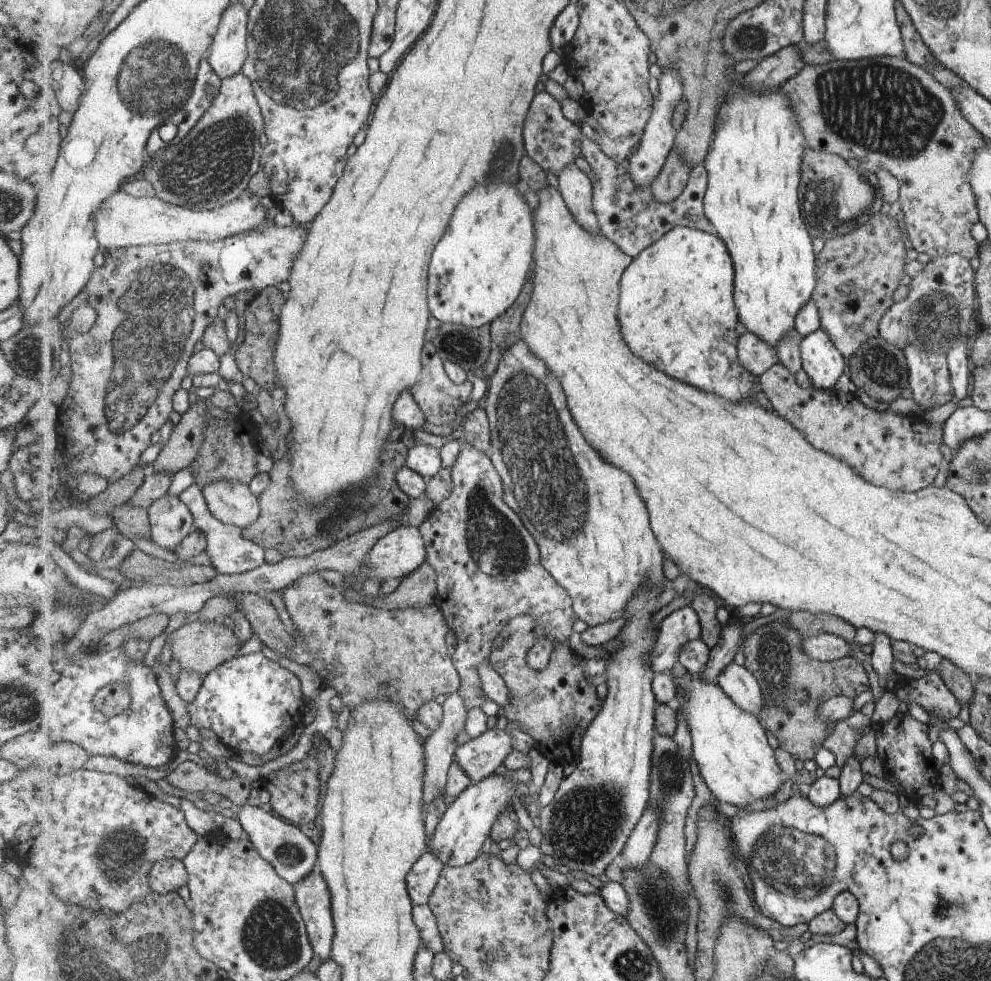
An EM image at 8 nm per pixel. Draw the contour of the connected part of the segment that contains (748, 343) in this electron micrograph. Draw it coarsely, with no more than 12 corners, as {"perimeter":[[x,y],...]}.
{"perimeter":[[747,330],[738,357],[760,377],[780,362],[777,349]]}

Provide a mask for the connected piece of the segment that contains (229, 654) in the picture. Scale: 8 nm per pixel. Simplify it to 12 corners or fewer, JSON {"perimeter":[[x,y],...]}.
{"perimeter":[[217,621],[171,636],[173,659],[207,676],[243,642]]}

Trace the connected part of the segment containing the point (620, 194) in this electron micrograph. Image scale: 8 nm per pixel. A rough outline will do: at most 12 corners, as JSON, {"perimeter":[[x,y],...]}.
{"perimeter":[[584,137],[600,232],[633,258],[676,226],[718,234],[699,163],[660,203]]}

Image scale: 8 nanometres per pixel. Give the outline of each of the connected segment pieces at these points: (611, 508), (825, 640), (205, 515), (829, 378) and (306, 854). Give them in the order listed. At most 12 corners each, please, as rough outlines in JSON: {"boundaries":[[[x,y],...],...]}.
{"boundaries":[[[517,342],[487,384],[490,457],[545,568],[595,626],[665,590],[625,469]],[[823,633],[803,640],[804,651],[820,661],[851,652],[841,635]],[[192,484],[179,498],[206,533],[209,564],[245,577],[265,564],[265,549],[240,526],[219,520]],[[823,328],[801,343],[802,368],[817,389],[835,388],[849,365]],[[234,809],[261,856],[294,885],[319,846],[280,814]]]}

